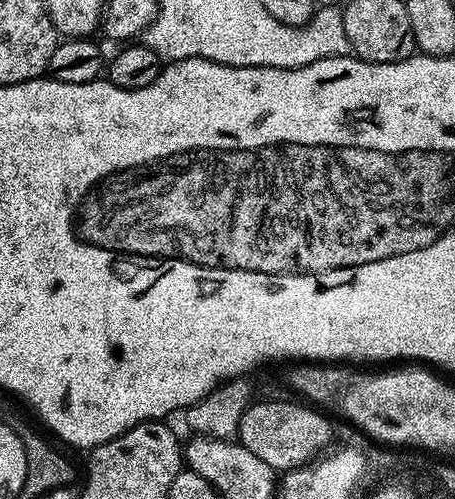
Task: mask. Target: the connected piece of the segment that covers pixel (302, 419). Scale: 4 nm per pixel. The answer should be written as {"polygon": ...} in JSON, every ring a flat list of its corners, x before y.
{"polygon":[[254,401,243,412,243,420,239,420,236,441,240,442,247,452,259,456,259,460,271,464,278,472,288,472,312,462,326,449,325,445,333,438,333,430,329,422,312,405,267,403]]}

